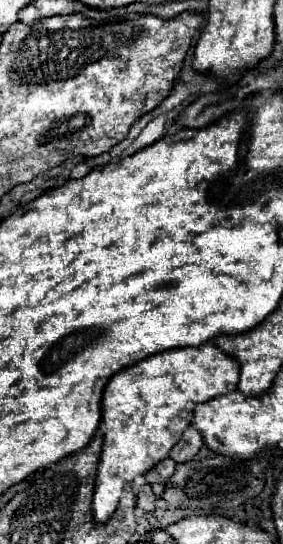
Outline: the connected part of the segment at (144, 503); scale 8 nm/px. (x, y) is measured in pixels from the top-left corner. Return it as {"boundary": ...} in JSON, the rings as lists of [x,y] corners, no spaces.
{"boundary":[[[148,483],[140,487],[138,499],[136,499],[136,507],[140,507],[142,511],[154,511],[156,509],[156,497],[154,497],[152,487]]]}

